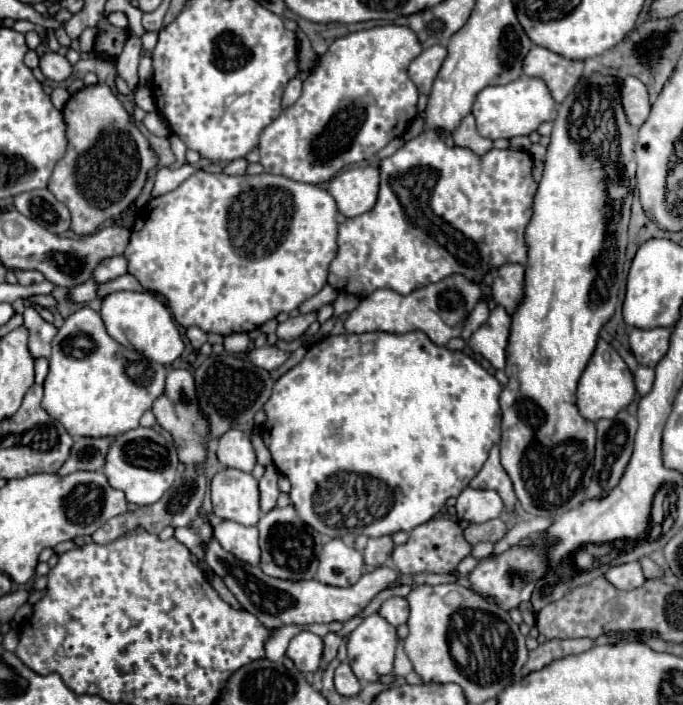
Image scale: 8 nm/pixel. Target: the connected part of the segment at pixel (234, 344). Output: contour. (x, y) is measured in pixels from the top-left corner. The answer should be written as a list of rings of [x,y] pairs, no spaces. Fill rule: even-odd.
[[[231,333],[225,337],[225,351],[227,353],[243,353],[249,345],[249,335],[247,333]]]

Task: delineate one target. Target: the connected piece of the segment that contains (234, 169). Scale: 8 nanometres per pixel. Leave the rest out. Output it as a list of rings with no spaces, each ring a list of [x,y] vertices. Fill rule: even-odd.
[[[237,159],[237,161],[231,161],[231,163],[227,163],[225,165],[225,173],[227,175],[245,175],[245,171],[247,171],[247,159]]]

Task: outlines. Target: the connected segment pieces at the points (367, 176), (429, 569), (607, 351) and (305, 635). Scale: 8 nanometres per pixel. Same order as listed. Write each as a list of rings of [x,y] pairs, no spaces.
[[[375,165],[347,169],[329,181],[327,191],[333,195],[339,213],[345,217],[363,215],[377,201],[379,169]]]
[[[433,517],[431,521],[415,527],[409,533],[409,541],[397,545],[391,553],[391,565],[401,571],[401,575],[419,575],[419,573],[451,573],[465,557],[471,555],[473,545],[465,539],[463,529],[455,519]]]
[[[603,339],[597,341],[595,353],[591,361],[587,363],[583,377],[579,379],[577,387],[577,409],[587,421],[599,421],[603,417],[615,417],[619,409],[625,409],[635,395],[635,385],[633,385],[633,375],[627,369],[625,361],[621,355]]]
[[[301,631],[289,641],[287,657],[295,663],[299,671],[317,671],[321,665],[323,641],[311,631]]]

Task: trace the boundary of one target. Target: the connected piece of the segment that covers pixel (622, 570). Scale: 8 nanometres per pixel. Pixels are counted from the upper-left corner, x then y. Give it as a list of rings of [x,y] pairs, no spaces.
[[[637,561],[633,563],[627,563],[627,565],[617,565],[617,567],[611,567],[607,573],[605,573],[605,579],[615,585],[617,589],[635,589],[639,585],[643,585],[645,577],[643,577],[643,571],[639,567]]]

